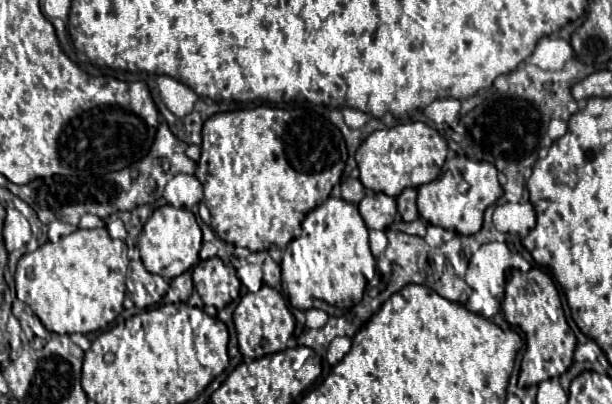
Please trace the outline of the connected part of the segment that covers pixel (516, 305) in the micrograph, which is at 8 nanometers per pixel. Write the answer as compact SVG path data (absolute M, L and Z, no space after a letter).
M531 268L529 272L513 270L505 286L505 298L501 306L503 318L513 326L519 324L525 332L527 350L521 360L519 386L533 386L547 378L561 376L573 364L573 350L577 345L577 339L565 320L559 292L549 274L545 274L539 268Z

